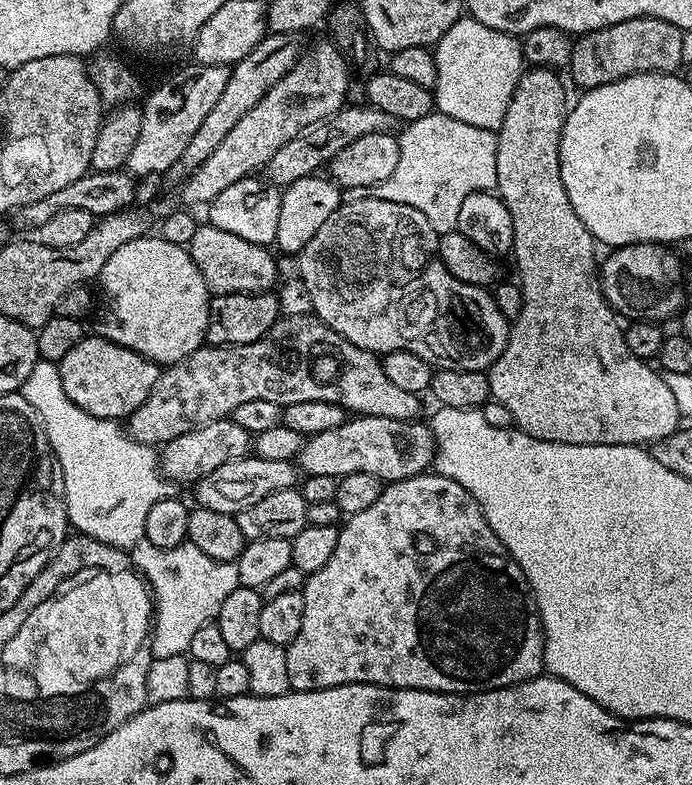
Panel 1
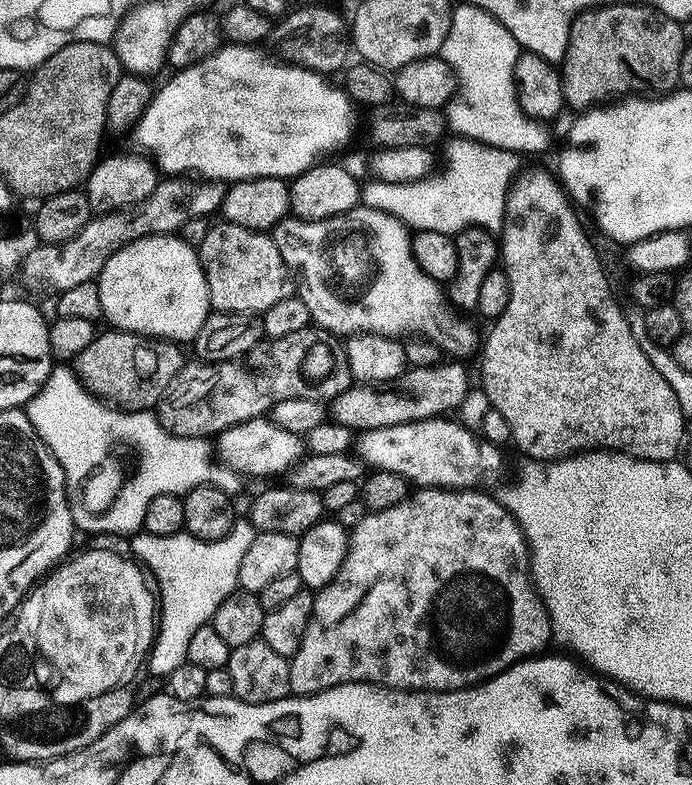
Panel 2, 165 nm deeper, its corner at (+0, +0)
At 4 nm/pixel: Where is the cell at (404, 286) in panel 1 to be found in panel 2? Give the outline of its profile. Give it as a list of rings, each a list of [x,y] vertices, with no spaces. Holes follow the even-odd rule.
[[[363,206],[328,220],[285,218],[274,228],[274,239],[289,273],[300,271],[298,294],[302,302],[306,302],[306,310],[310,310],[313,325],[341,338],[357,334],[423,338],[434,344],[441,353],[449,352],[452,358],[464,358],[460,356],[468,356],[472,351],[475,353],[478,348],[475,326],[463,320],[464,316],[449,303],[441,281],[430,278],[422,270],[412,253],[412,237],[409,227],[399,218]]]

